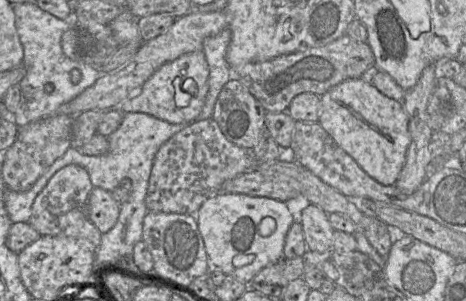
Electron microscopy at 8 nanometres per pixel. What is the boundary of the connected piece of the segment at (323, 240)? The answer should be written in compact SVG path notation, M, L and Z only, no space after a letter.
M310 203L301 213L301 224L307 250L323 253L332 249L335 230L326 212Z

